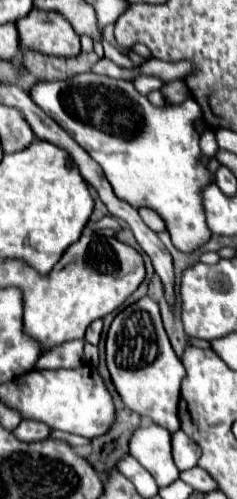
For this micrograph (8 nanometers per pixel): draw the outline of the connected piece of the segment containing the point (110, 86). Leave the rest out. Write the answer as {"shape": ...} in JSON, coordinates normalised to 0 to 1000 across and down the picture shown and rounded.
{"shape":[[[397,144],[228,164],[143,164],[118,188],[430,333],[489,393],[565,417],[624,413],[700,441],[751,501],[810,505],[886,481],[844,385],[895,365],[895,353],[844,325],[844,273],[819,261],[819,240],[852,236],[852,224],[819,196],[759,212],[658,216],[565,180],[557,164]]]}

